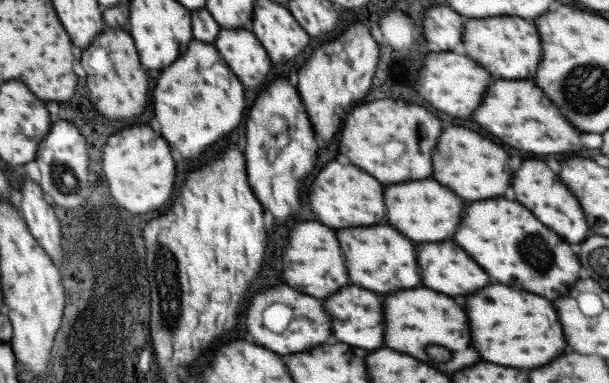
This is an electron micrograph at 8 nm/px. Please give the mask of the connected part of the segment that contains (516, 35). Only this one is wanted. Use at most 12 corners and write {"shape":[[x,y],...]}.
{"shape":[[518,17],[466,19],[464,55],[502,79],[540,61],[534,25]]}

